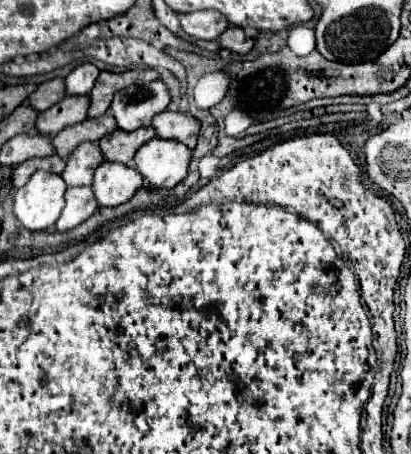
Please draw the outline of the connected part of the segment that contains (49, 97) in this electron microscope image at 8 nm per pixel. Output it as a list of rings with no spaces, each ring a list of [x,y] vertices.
[[[50,79],[38,85],[38,89],[28,97],[28,103],[36,109],[36,111],[44,111],[48,107],[52,107],[56,101],[64,99],[66,95],[66,85],[64,79]]]

